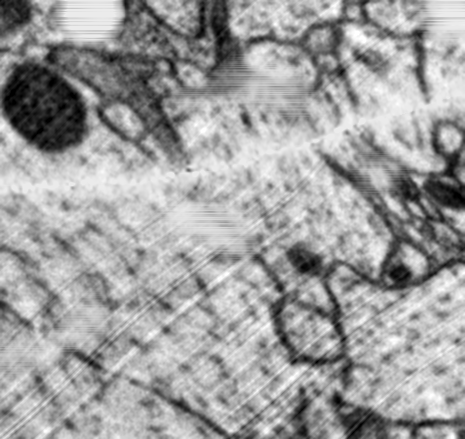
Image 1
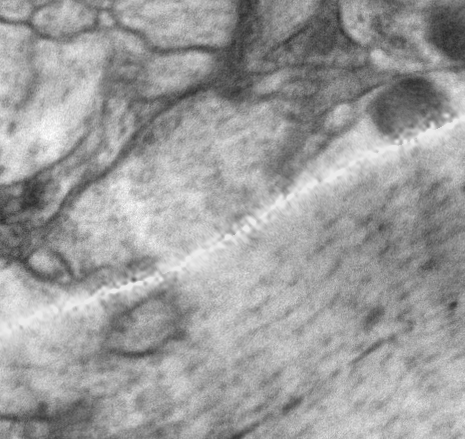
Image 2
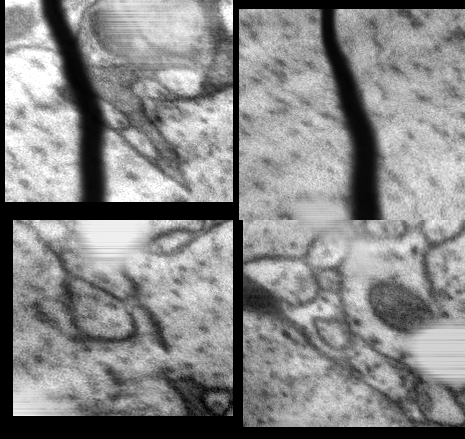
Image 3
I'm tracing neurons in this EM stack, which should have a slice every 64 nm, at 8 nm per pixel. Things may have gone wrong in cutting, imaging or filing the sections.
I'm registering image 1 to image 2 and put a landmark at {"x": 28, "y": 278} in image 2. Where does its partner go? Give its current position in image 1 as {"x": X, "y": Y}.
{"x": 426, "y": 281}

